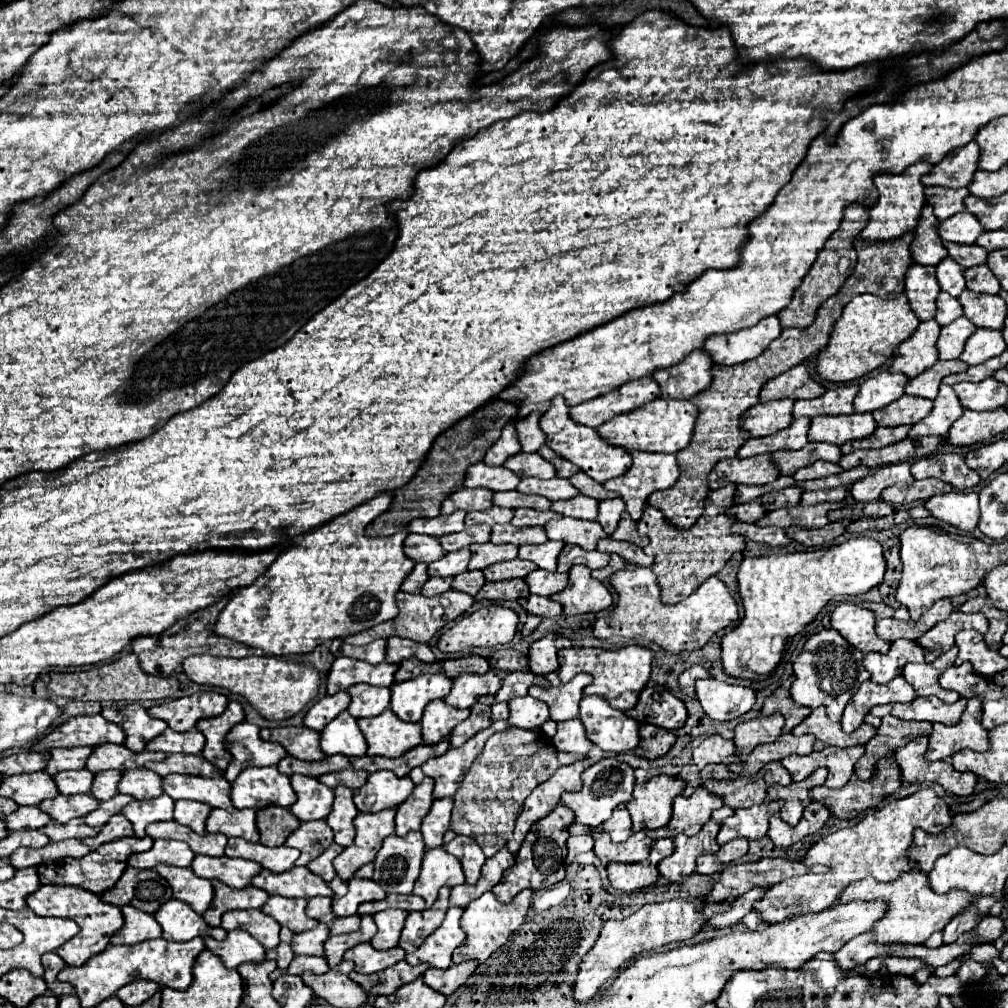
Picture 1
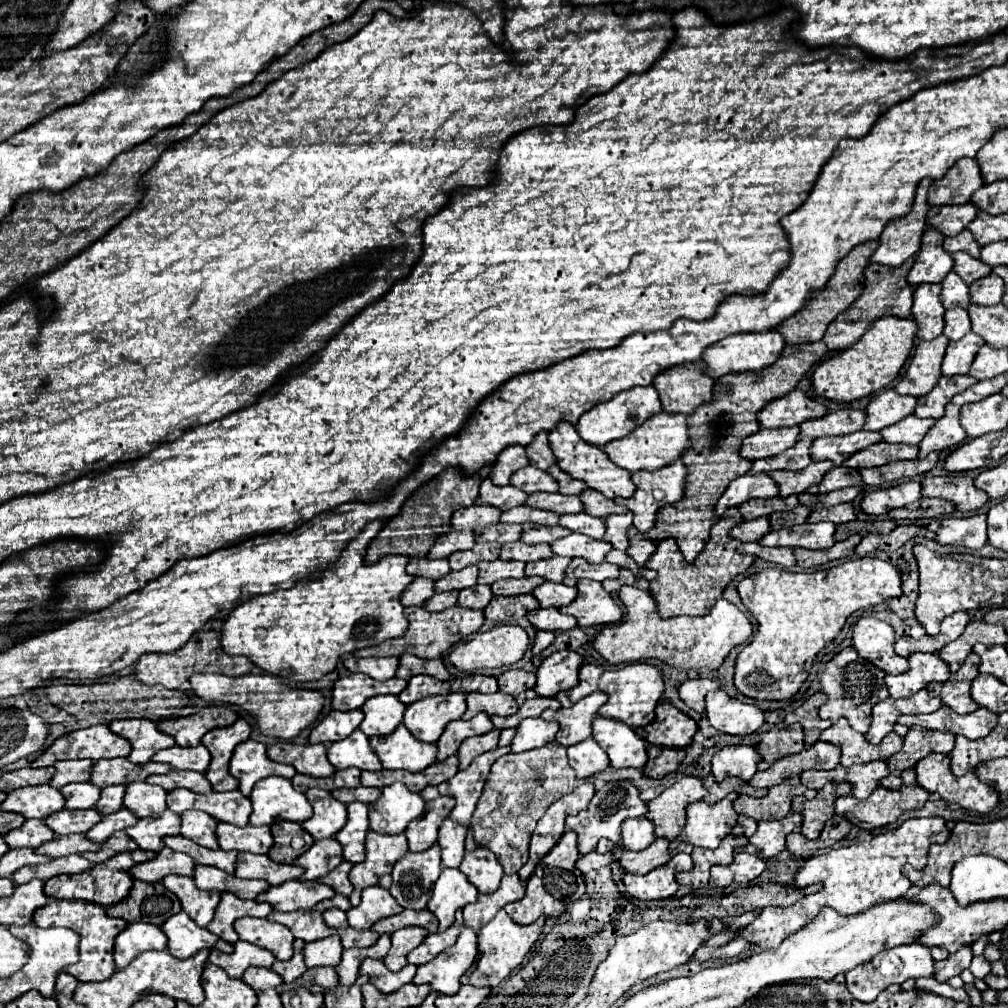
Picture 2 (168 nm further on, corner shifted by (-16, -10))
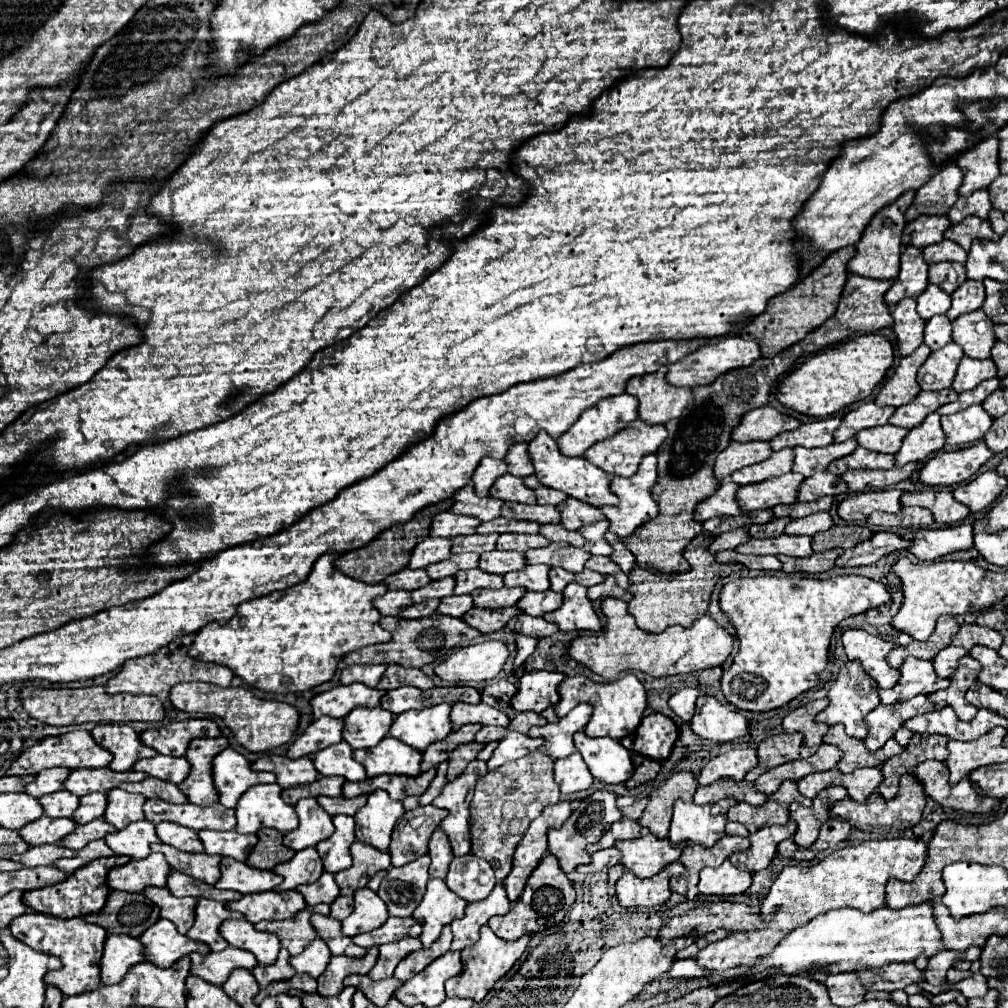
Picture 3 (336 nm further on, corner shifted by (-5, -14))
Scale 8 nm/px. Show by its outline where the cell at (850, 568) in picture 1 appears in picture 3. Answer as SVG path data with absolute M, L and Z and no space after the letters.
M831 574L827 578L777 578L777 576L755 576L743 578L739 582L729 582L721 590L719 604L723 612L729 616L731 624L737 630L739 652L731 664L731 668L721 678L721 690L725 698L739 710L767 712L773 708L785 706L789 700L799 696L801 692L819 684L819 674L827 664L829 638L833 636L833 628L849 616L867 612L869 608L877 608L891 600L891 594L881 582L875 582L865 576L849 576L849 574Z

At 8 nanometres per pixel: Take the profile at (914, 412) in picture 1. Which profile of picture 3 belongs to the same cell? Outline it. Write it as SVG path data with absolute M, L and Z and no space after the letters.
M885 424L885 426L877 426L877 428L867 428L857 432L857 442L859 446L873 450L873 452L885 452L885 454L897 454L901 448L903 438L907 436L909 430L893 426L893 424Z

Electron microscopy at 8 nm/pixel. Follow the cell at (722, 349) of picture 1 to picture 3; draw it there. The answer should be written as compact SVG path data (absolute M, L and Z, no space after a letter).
M729 336L729 338L721 340L719 344L701 346L699 350L691 352L683 360L671 364L669 372L667 372L667 380L673 386L689 386L689 388L711 384L713 380L717 380L721 374L725 374L729 370L751 366L759 356L761 356L761 350L759 350L759 342L757 340L745 340L741 336Z

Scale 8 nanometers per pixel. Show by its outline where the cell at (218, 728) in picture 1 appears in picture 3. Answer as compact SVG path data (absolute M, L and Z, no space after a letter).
M225 736L217 738L195 738L189 744L185 758L191 764L189 776L179 784L179 788L189 796L191 804L215 804L219 792L213 784L213 758L229 746Z

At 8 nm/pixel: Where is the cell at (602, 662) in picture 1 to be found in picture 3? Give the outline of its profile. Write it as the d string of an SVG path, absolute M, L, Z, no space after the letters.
M625 674L615 682L593 682L587 676L573 676L573 678L565 678L559 684L559 694L561 700L555 704L555 712L557 716L565 716L571 708L575 708L579 702L591 702L593 704L593 714L591 720L585 726L585 734L597 738L597 736L609 736L613 740L621 740L623 736L631 734L637 730L643 712L647 708L647 696L645 696L645 686L641 684L641 680L635 674Z

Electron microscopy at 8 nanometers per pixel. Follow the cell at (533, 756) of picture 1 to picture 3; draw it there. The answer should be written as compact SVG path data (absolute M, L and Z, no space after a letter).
M541 750L529 756L511 760L501 768L487 772L477 780L475 796L471 800L471 852L491 864L497 882L503 882L511 872L515 848L545 806L557 804L561 792L553 778L555 760Z

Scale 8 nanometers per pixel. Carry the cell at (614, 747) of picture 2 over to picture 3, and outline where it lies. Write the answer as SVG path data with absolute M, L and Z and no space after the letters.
M583 730L575 734L575 748L581 752L591 774L605 784L621 784L633 776L631 754L611 738L591 738Z

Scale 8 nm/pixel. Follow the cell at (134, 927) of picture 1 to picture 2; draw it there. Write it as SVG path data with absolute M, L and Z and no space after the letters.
M128 924L118 936L114 946L114 960L116 968L126 968L138 954L146 950L164 950L166 948L166 934L154 924Z

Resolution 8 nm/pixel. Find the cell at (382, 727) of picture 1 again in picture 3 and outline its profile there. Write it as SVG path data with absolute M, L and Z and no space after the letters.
M385 736L377 746L369 750L353 750L353 756L359 764L365 766L367 776L379 774L403 774L403 776L417 776L419 764L423 754L393 736Z

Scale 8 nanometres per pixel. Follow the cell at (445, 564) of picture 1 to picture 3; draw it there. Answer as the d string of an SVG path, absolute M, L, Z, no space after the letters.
M449 576L449 578L433 580L427 586L413 590L411 596L413 596L413 602L419 604L421 600L427 600L427 598L445 598L445 596L453 594L453 588L455 588L455 578Z

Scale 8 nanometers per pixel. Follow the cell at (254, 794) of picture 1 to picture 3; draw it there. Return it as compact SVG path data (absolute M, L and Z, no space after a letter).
M257 784L249 788L235 806L235 812L235 830L241 834L259 832L265 826L285 834L289 830L295 830L299 824L295 808L283 802L279 784Z

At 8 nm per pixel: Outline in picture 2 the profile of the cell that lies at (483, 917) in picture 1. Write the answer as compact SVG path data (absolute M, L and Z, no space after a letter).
M500 910L492 918L492 922L478 932L478 962L462 976L460 982L470 984L470 986L490 986L490 988L498 986L514 968L518 968L522 964L524 956L530 952L530 948L542 934L544 920L546 918L540 916L534 924L520 926L520 924L514 924L504 910Z

